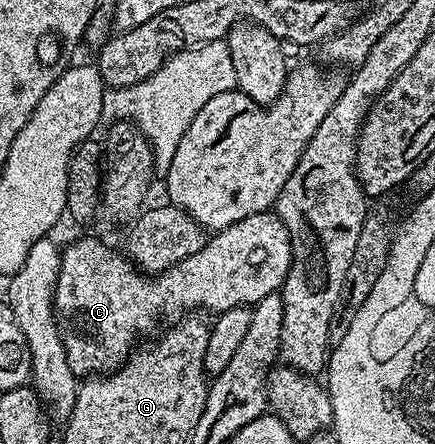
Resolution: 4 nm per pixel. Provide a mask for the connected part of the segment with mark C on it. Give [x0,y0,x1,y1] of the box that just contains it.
[54,211,291,377]

